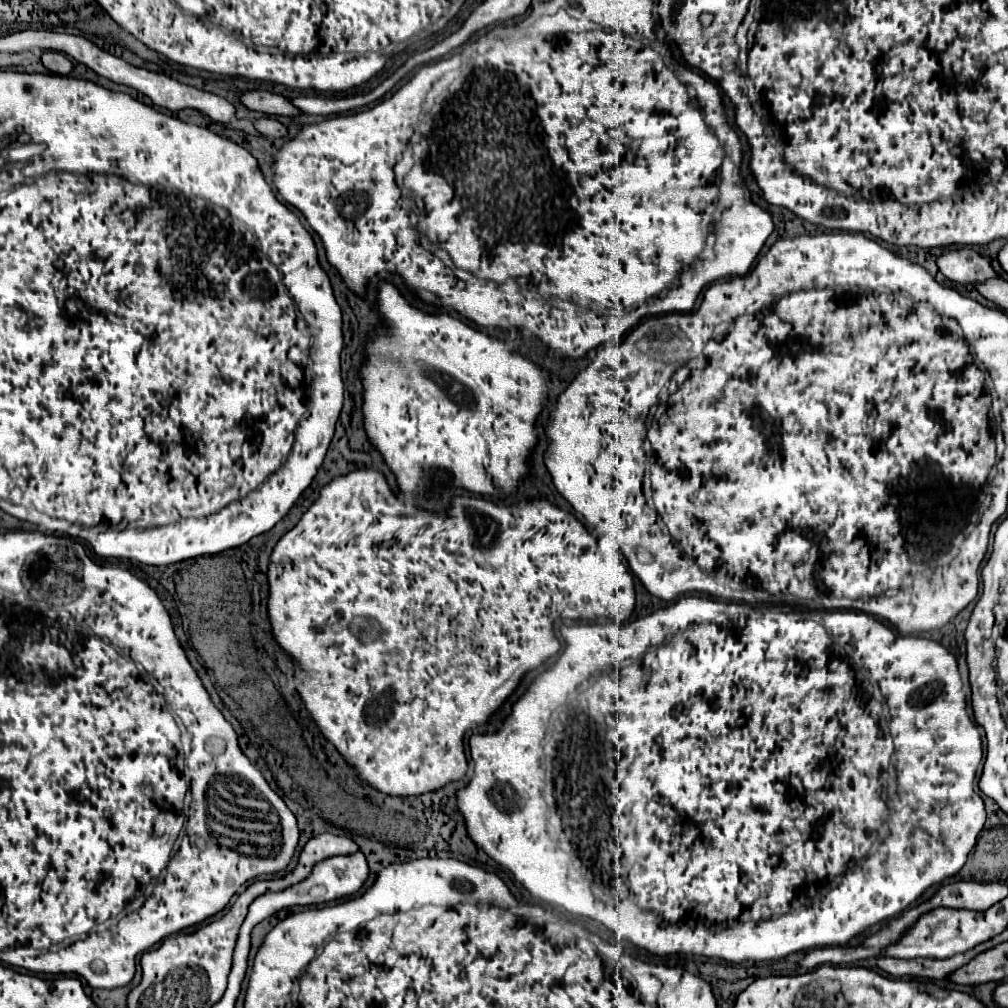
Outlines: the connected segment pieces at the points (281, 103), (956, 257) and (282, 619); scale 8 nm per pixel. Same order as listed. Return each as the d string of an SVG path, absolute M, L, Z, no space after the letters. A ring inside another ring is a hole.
M250 91L250 93L240 95L240 99L248 109L260 111L266 115L284 115L284 117L302 115L302 111L298 107L294 107L290 103L290 99L286 99L282 95L268 93L268 91Z
M958 249L948 251L938 257L938 267L950 281L956 283L984 283L988 279L998 277L992 265L978 255L974 249Z
M372 469L352 471L346 477L338 477L332 483L328 483L320 491L320 499L314 501L314 505L302 515L298 525L290 529L272 551L268 571L268 615L272 621L276 641L298 663L296 689L312 719L318 723L322 735L336 745L336 749L348 759L350 765L358 769L360 779L368 781L386 795L420 795L426 791L440 789L450 781L458 781L466 773L468 765L462 745L464 733L486 723L490 713L496 711L502 705L502 701L516 689L516 685L528 669L542 665L548 657L558 653L560 643L552 633L552 621L562 618L566 621L612 620L622 623L630 617L632 609L635 609L637 599L634 588L640 588L642 583L629 569L628 561L618 547L618 541L612 535L600 535L596 549L596 537L575 512L566 511L554 501L548 501L546 497L530 495L534 493L524 493L524 499L539 501L496 505L482 497L462 495L452 501L450 517L438 517L434 513L420 511L418 507L400 501L390 491L382 473Z

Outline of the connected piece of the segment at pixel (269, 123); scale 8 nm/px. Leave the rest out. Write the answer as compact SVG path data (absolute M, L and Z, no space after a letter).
M262 117L262 119L258 119L258 121L254 121L254 125L256 125L256 129L262 133L262 135L266 135L266 137L286 137L288 135L288 129L286 129L286 125L282 125L278 119L272 119L272 117Z

